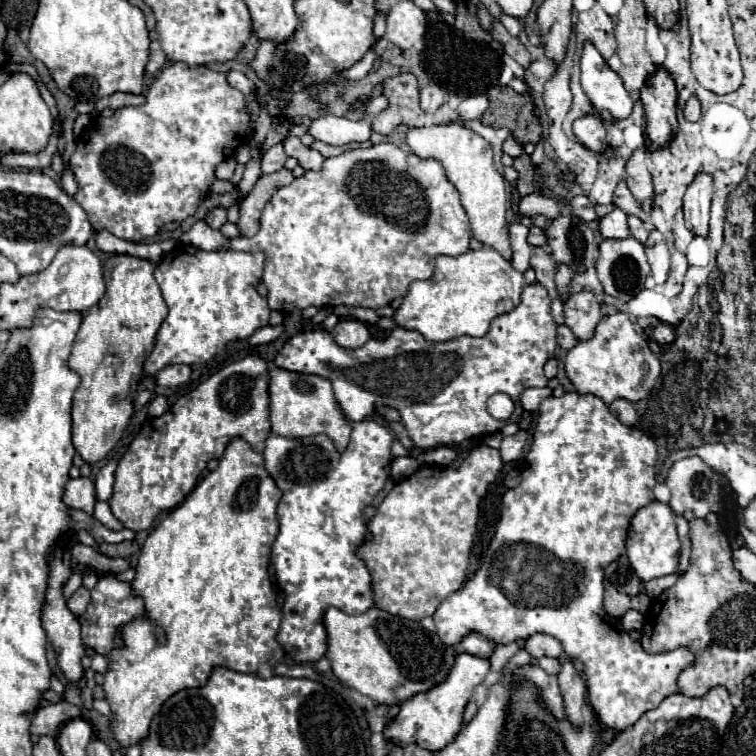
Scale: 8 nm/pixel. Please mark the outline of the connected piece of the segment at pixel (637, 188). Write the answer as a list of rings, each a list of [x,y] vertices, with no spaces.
[[[637,149],[625,167],[627,187],[639,205],[653,203],[653,199],[655,199],[653,179],[645,167],[645,157],[647,157],[647,149]]]

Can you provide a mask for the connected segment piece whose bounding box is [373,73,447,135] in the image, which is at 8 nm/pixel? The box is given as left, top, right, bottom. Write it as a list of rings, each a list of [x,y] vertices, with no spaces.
[[[399,73],[384,81],[383,95],[389,99],[389,107],[383,109],[373,121],[375,131],[383,135],[391,135],[393,129],[401,123],[407,127],[423,127],[426,125],[445,125],[447,123],[431,123],[433,115],[421,111],[419,105],[419,83],[413,73]]]

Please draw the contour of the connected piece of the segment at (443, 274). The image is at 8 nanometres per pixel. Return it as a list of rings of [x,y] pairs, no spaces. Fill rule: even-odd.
[[[489,247],[467,251],[459,257],[437,257],[433,277],[415,281],[409,287],[393,319],[399,327],[417,329],[427,341],[449,341],[461,335],[481,337],[489,331],[497,315],[509,313],[521,303],[523,285],[523,273],[513,269],[511,261]]]

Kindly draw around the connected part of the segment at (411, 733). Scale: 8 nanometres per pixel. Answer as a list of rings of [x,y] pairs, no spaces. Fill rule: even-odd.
[[[469,653],[455,655],[455,663],[445,681],[441,681],[427,693],[417,693],[413,699],[407,699],[405,703],[399,705],[399,713],[393,717],[393,723],[385,727],[385,737],[395,745],[417,743],[423,749],[441,751],[447,743],[453,741],[453,737],[461,729],[463,709],[469,703],[473,689],[481,685],[487,673],[489,673],[489,659]]]

